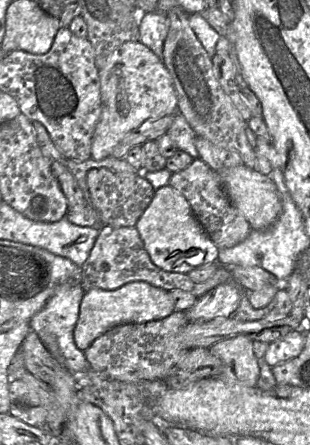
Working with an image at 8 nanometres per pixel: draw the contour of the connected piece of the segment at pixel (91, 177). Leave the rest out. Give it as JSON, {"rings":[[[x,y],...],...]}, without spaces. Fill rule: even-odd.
{"rings":[[[91,169],[86,176],[90,204],[96,211],[99,224],[111,227],[134,227],[153,199],[155,188],[141,174],[127,174],[108,169]]]}

